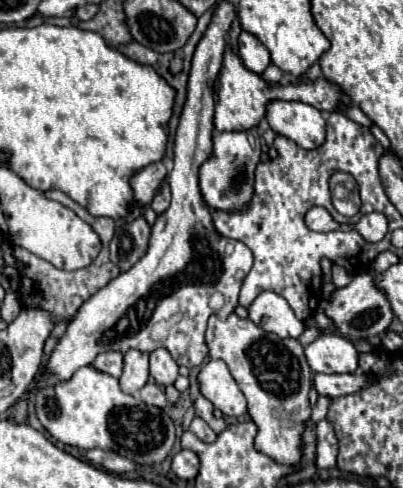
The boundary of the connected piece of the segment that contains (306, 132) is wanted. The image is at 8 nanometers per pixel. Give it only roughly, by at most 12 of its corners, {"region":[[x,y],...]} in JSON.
{"region":[[272,101],[274,133],[306,151],[326,141],[326,119],[302,101]]}

